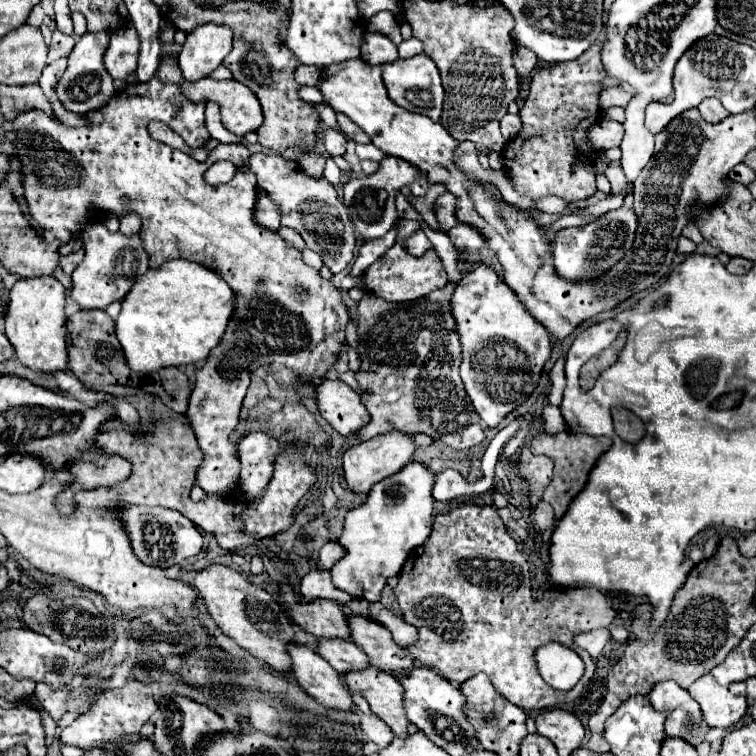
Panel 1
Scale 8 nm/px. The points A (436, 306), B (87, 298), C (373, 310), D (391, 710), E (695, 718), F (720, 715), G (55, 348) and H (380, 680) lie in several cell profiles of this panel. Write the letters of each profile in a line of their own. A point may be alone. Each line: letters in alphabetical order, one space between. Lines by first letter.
A C
B
D H
E
F
G

